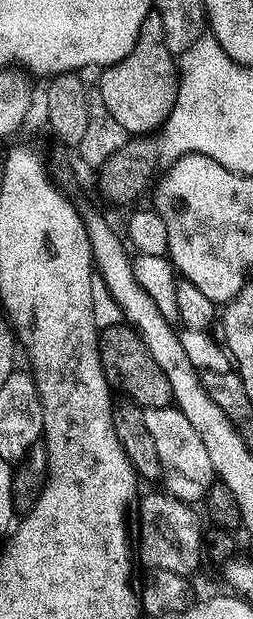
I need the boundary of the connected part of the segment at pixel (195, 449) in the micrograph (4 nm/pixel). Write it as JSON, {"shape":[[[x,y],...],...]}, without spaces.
{"shape":[[[174,405],[145,409],[145,428],[153,436],[153,445],[157,447],[157,456],[163,469],[162,485],[168,494],[190,504],[199,504],[206,499],[211,487],[217,482],[213,463],[209,461],[209,452],[201,444],[201,436],[185,420],[185,416]]]}

